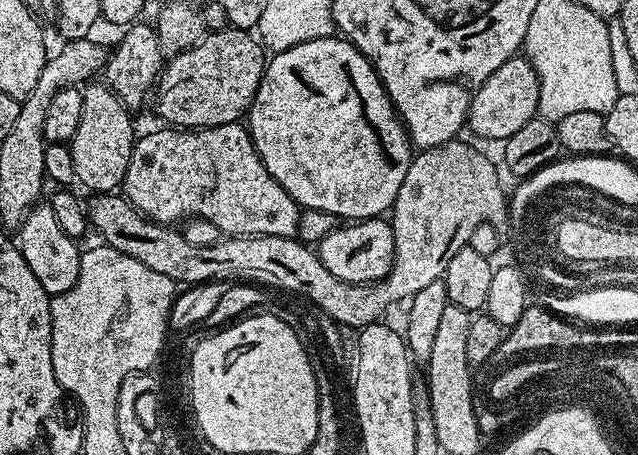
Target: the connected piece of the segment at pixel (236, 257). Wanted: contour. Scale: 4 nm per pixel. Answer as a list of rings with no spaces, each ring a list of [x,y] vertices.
[[[461,138],[432,146],[418,151],[408,166],[407,175],[403,178],[402,187],[390,209],[389,223],[393,230],[393,268],[386,278],[374,283],[347,282],[327,271],[321,263],[320,253],[310,248],[297,238],[283,236],[267,236],[266,234],[239,234],[222,237],[214,246],[191,244],[180,229],[163,222],[153,222],[130,204],[125,197],[117,192],[101,192],[87,206],[87,218],[95,229],[101,233],[100,241],[104,245],[115,248],[151,268],[155,272],[163,272],[174,284],[212,283],[214,280],[241,280],[239,278],[258,278],[269,286],[278,286],[281,290],[290,290],[293,296],[300,296],[308,303],[317,306],[335,323],[342,327],[349,326],[354,330],[380,321],[390,304],[408,301],[415,292],[427,285],[440,281],[444,277],[447,264],[455,252],[461,251],[469,244],[476,228],[483,223],[490,223],[498,233],[511,218],[508,207],[508,195],[501,184],[501,178],[492,160],[475,147],[465,143]]]

